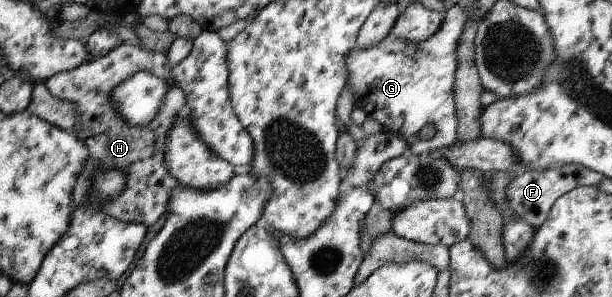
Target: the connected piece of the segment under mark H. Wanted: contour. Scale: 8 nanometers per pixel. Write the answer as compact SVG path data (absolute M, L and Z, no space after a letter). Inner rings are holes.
M122 43L110 54L97 60L90 59L78 70L55 75L47 81L55 97L61 97L63 101L77 105L79 125L75 127L74 132L84 137L84 143L90 149L86 170L79 175L79 182L75 187L75 210L79 207L95 207L105 211L114 219L124 223L143 223L145 227L159 221L159 217L165 211L170 211L172 194L179 189L180 184L167 167L167 141L170 139L175 123L178 122L180 113L186 110L186 93L180 87L171 87L166 103L158 111L154 121L147 127L133 127L119 117L111 99L111 91L115 90L115 85L123 83L125 79L133 77L139 71L151 71L155 75L162 76L163 79L169 79L171 69L170 61L163 53ZM103 169L123 171L123 175L126 175L125 189L117 197L107 201L95 199L95 173Z

